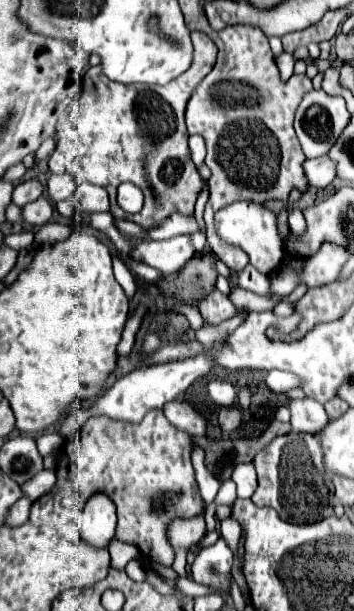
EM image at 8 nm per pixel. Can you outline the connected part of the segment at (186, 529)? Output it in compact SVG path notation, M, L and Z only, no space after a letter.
M204 515L192 519L172 519L168 523L168 541L176 551L172 569L178 575L186 575L186 553L204 537L204 531L206 531Z

